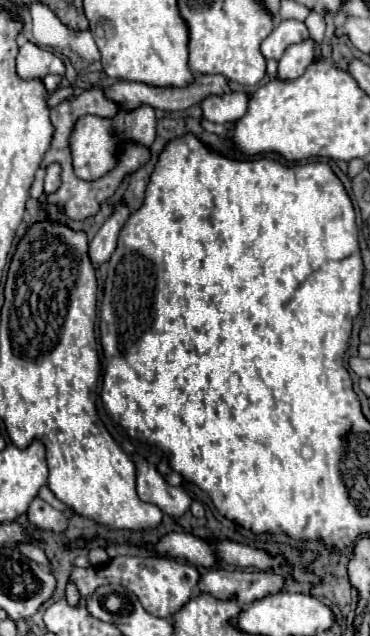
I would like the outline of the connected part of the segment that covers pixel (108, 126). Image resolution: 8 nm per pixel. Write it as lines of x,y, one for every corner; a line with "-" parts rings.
146,105
144,109
134,109
132,113
120,109
118,115
112,119
102,119
92,115
80,117
70,141
74,171
80,179
86,181
102,177
104,173
116,167
116,145
120,141
140,141
142,145
152,145
154,137
156,137
156,113
152,107

